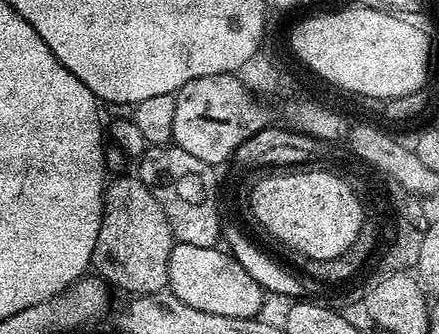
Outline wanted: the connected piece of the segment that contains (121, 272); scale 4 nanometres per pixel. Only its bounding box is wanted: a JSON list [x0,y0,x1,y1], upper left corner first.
[91,174,177,294]

